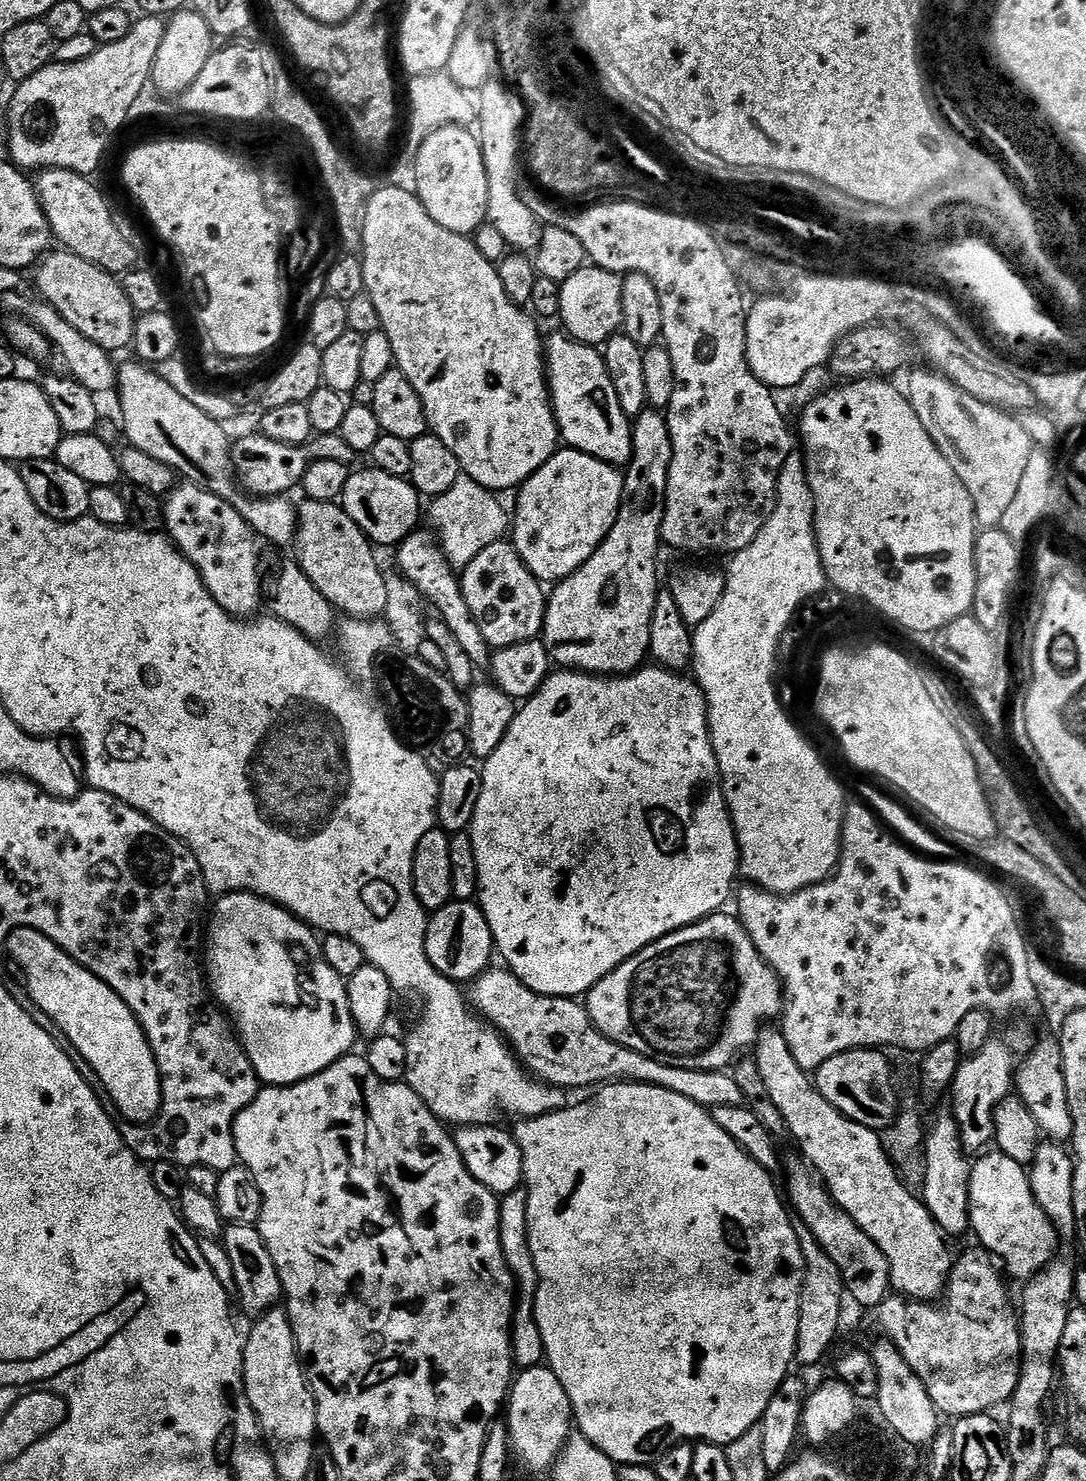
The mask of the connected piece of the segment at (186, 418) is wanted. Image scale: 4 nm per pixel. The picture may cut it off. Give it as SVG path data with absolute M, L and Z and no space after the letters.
M140 362L133 363L119 365L115 386L115 391L120 392L120 416L124 419L124 432L128 435L127 443L131 447L142 450L142 454L146 454L150 458L158 458L158 462L170 466L173 472L183 477L187 483L197 484L198 487L204 488L216 496L221 496L223 500L230 501L261 541L269 540L272 544L291 545L295 541L298 531L297 505L295 503L292 505L288 496L249 498L242 494L232 463L234 444L231 439L228 441L228 428L223 423L210 418L210 415L203 413L189 399L178 394L178 391L174 390L170 383L164 381L156 370Z

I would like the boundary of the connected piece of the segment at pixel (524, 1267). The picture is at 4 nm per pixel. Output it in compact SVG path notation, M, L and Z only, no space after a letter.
M517 1190L499 1197L498 1238L502 1248L502 1258L514 1281L514 1307L512 1309L512 1358L520 1366L540 1366L545 1363L544 1347L538 1334L538 1322L532 1315L532 1307L536 1304L536 1287L532 1285L534 1262L528 1249L528 1222L524 1219L524 1207L528 1201L528 1193Z

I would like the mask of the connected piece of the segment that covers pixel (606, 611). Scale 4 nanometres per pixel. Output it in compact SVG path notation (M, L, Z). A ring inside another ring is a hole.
M646 410L631 425L632 459L623 473L624 497L614 526L588 561L573 576L559 581L546 600L542 639L553 665L564 670L627 674L650 656L650 618L658 591L656 555L662 549L660 527L672 443L663 411Z

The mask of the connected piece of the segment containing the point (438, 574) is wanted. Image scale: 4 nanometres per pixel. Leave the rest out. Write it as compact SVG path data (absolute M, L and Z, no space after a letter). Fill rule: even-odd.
M417 530L395 549L396 564L400 567L399 575L410 581L423 596L423 599L436 607L435 615L450 626L455 640L462 646L462 651L477 666L488 666L492 663L493 649L482 638L482 630L478 630L478 622L474 622L474 614L470 614L470 606L466 606L466 598L460 589L460 576L445 559L443 552L437 546L429 531Z

